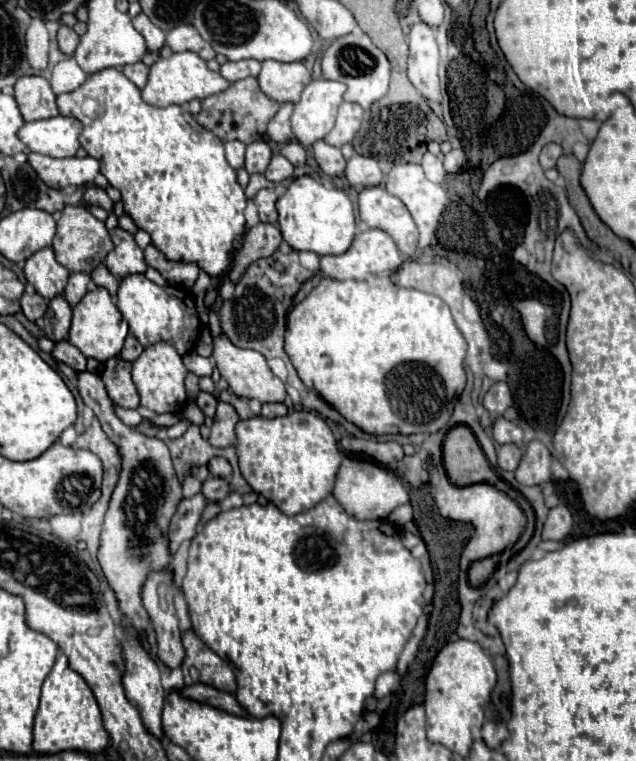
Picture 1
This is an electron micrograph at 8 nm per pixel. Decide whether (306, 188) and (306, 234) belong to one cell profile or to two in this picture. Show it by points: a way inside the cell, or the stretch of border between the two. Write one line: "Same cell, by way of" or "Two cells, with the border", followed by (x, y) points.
Same cell, by way of (303, 211)

